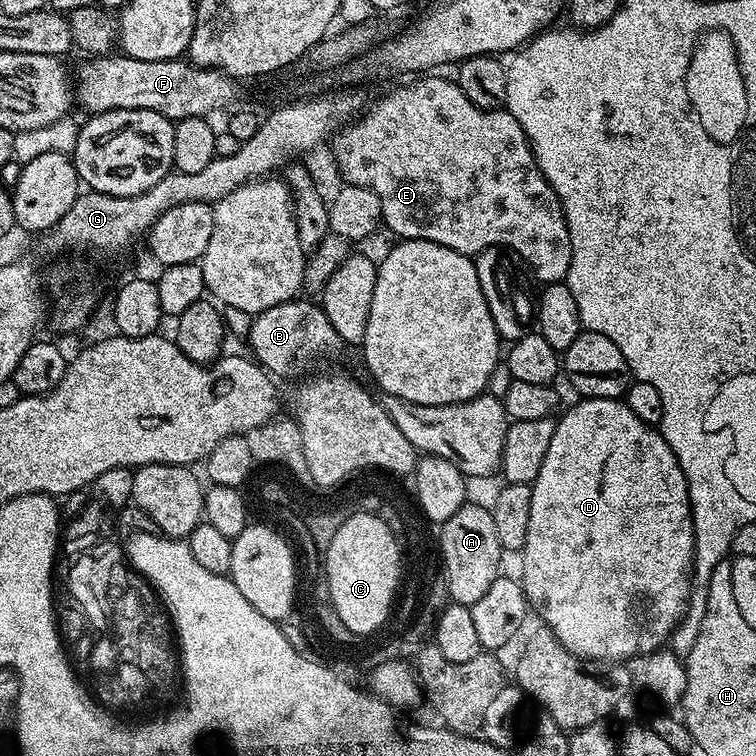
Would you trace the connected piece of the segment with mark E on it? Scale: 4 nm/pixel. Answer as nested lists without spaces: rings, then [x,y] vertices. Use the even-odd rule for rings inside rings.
[[[428,74],[423,78],[413,80],[416,80],[413,84],[408,84],[405,88],[396,88],[389,96],[382,97],[373,108],[371,105],[367,111],[345,124],[332,137],[330,149],[332,148],[332,156],[336,159],[336,168],[340,171],[341,181],[344,184],[372,188],[374,194],[378,194],[382,206],[383,227],[392,230],[400,240],[438,242],[450,250],[461,252],[462,255],[470,257],[475,257],[476,253],[482,251],[483,248],[501,247],[505,250],[511,250],[521,261],[524,259],[536,271],[541,285],[561,283],[570,270],[570,254],[572,253],[570,234],[564,221],[564,212],[560,209],[560,203],[552,187],[546,182],[542,170],[536,164],[526,134],[522,130],[522,126],[518,126],[518,118],[514,118],[514,114],[510,114],[507,110],[487,112],[474,106],[474,102],[470,102],[470,98],[466,98],[466,94],[462,94],[455,79],[443,80],[440,74]]]

